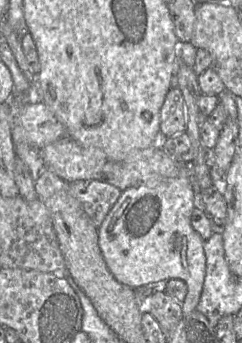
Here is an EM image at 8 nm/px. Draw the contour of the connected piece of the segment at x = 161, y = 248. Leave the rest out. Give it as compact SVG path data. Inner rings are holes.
M180 175L122 191L120 198L97 229L99 247L107 267L121 284L134 290L142 290L155 288L171 279L180 279L186 283L188 292L182 303L183 316L196 311L206 274L204 240L191 225L191 216L197 205L198 195L189 175Z

